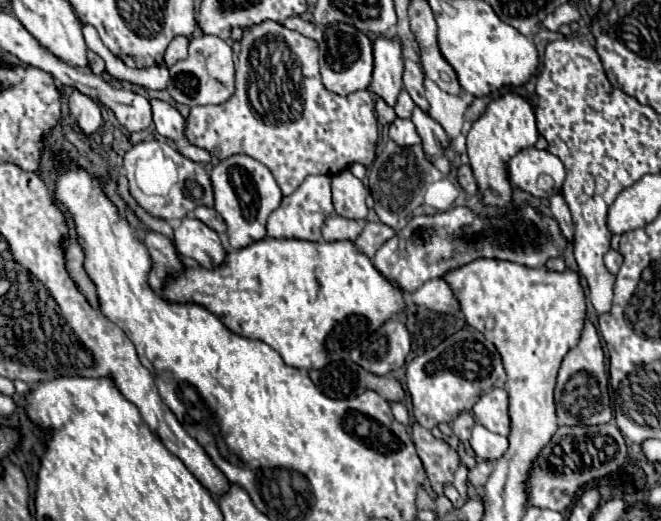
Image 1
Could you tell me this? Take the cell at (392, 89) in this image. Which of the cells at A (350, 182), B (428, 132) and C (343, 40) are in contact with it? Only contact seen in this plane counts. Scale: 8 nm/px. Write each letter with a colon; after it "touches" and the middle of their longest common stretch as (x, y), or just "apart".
A: apart
B: apart
C: touches (373, 65)

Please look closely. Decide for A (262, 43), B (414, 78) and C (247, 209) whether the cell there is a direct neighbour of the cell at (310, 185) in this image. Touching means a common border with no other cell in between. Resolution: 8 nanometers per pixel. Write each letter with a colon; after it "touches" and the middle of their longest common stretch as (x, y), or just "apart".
A: touches (304, 179)
B: apart
C: touches (269, 216)

